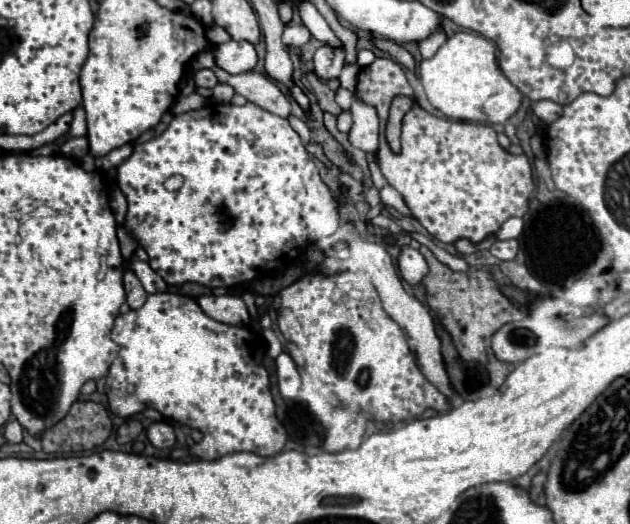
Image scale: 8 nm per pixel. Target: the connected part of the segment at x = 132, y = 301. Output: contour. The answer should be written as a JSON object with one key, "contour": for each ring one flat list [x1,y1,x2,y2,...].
{"contour":[[124,272,124,288,126,288,126,296,128,296,126,302,130,308,140,308,144,304,144,300,148,298,140,280,132,272]]}

